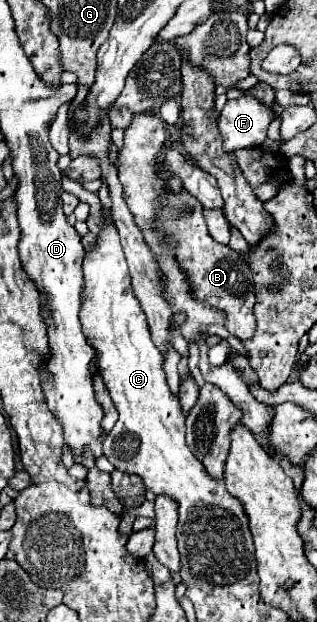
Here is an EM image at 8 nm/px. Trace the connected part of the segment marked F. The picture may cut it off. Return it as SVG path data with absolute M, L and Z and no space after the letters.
M254 95L230 99L218 119L218 129L224 135L224 147L228 151L236 151L262 145L266 141L268 125L274 117L274 109Z

